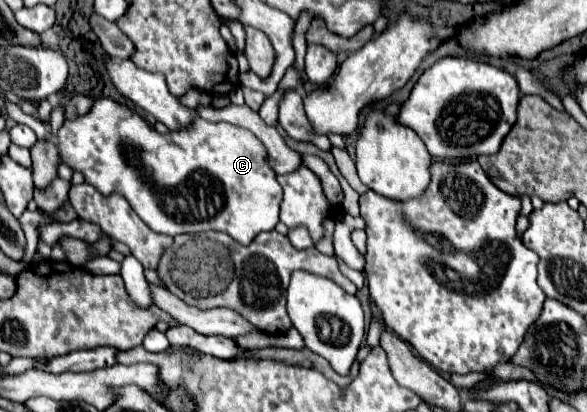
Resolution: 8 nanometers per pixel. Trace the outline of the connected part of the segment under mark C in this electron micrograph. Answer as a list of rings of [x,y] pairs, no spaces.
[[[112,98],[94,102],[88,114],[78,118],[64,118],[56,134],[60,160],[84,174],[84,182],[96,186],[104,196],[124,196],[134,212],[158,234],[178,236],[206,230],[226,232],[240,244],[250,244],[256,234],[274,230],[278,224],[282,186],[276,182],[274,170],[266,164],[266,150],[252,132],[226,122],[208,122],[198,116],[190,128],[182,132],[158,134],[138,112]]]

